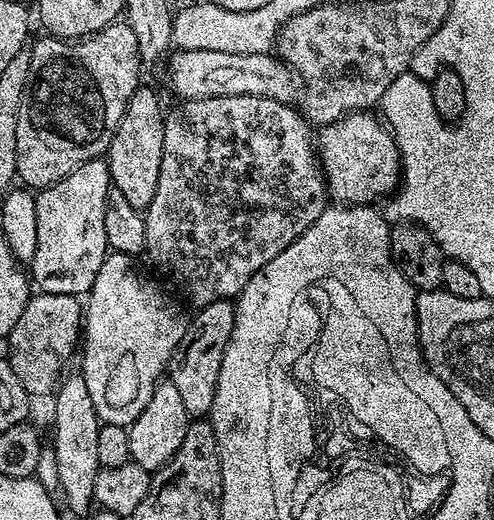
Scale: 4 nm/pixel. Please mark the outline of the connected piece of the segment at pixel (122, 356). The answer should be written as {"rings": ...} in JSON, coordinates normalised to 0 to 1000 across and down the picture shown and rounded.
{"rings":[[[225,485],[206,506],[192,533],[170,590],[166,615],[166,719],[182,748],[182,771],[198,794],[204,815],[247,817],[261,823],[267,812],[296,787],[312,748],[338,715],[340,698],[360,671],[377,640],[385,613],[362,587],[283,513],[273,492]]]}

